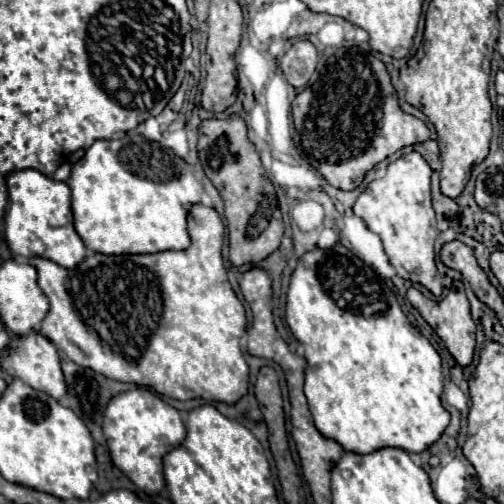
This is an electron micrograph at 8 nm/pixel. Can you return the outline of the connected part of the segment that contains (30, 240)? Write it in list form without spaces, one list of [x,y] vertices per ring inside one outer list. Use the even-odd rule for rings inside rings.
[[[28,168],[8,174],[6,188],[10,204],[4,222],[6,222],[6,242],[12,254],[20,254],[24,258],[48,258],[62,268],[76,268],[86,256],[86,246],[76,234],[72,224],[68,184]]]

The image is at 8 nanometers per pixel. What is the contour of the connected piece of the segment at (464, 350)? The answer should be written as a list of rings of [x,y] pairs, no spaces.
[[[454,282],[452,288],[448,290],[448,296],[442,298],[440,302],[432,302],[428,298],[422,296],[420,290],[410,288],[408,290],[408,302],[420,312],[420,316],[436,330],[436,334],[444,340],[448,352],[454,356],[454,360],[466,368],[472,364],[472,356],[474,356],[474,346],[476,346],[476,324],[470,318],[470,304],[464,292],[464,284],[462,282]]]

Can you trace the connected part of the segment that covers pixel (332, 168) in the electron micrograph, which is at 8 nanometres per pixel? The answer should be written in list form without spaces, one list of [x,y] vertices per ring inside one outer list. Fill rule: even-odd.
[[[340,48],[334,56],[326,60],[326,68],[320,74],[320,78],[310,84],[306,90],[302,90],[294,102],[292,102],[292,116],[294,116],[294,142],[298,154],[316,168],[328,184],[340,190],[354,190],[362,184],[368,170],[372,170],[378,162],[386,160],[390,154],[398,152],[400,148],[426,142],[430,138],[430,132],[426,124],[410,114],[404,114],[398,106],[396,90],[392,88],[390,76],[386,72],[386,66],[374,58],[370,52],[364,52],[362,48]]]

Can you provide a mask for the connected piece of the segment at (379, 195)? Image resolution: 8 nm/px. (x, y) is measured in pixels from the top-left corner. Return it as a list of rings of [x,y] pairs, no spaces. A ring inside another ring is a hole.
[[[410,152],[388,164],[388,172],[380,180],[372,180],[354,204],[354,214],[380,236],[384,252],[390,258],[396,274],[412,284],[422,284],[434,296],[442,294],[440,274],[434,262],[434,240],[438,236],[434,226],[434,210],[430,198],[432,168],[418,154]]]

